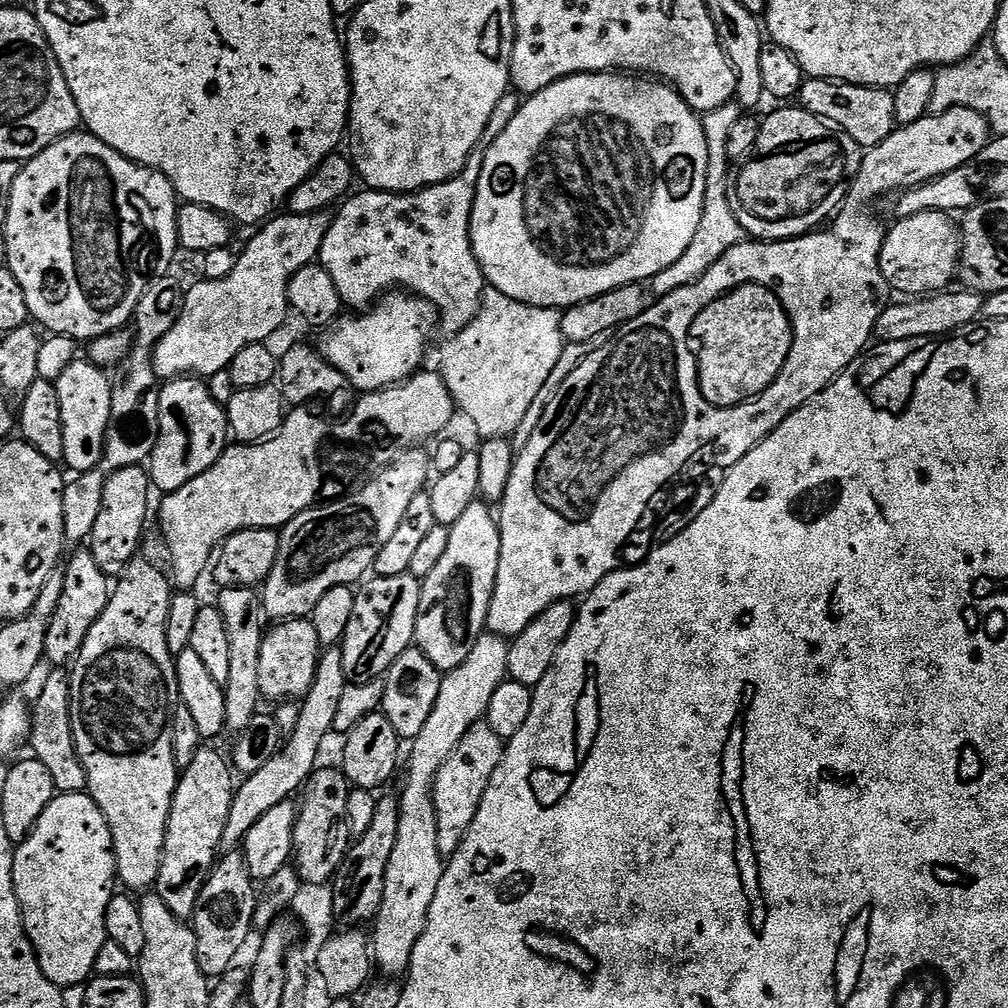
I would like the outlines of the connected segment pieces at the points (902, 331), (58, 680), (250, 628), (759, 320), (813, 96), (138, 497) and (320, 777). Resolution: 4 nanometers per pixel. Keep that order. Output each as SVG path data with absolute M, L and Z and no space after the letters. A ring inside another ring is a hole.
M963 286L957 287L957 289L957 292L952 292L953 290L941 290L923 298L912 298L904 302L908 304L889 303L880 311L880 317L876 323L874 333L875 339L880 342L887 342L890 340L913 340L914 338L922 338L923 336L949 336L950 333L957 332L958 329L965 328L968 324L977 323L984 311L984 296Z
M52 670L52 673L44 680L40 693L34 700L34 711L32 712L32 739L30 741L31 755L46 770L50 770L50 778L54 778L54 786L57 793L82 792L88 787L86 770L76 753L74 742L74 730L70 718L70 676L64 670Z
M221 588L218 595L218 607L222 614L222 622L226 622L226 638L230 641L230 678L226 678L224 697L226 698L227 731L238 734L250 726L250 722L257 716L259 704L262 704L260 687L258 686L258 658L262 658L262 642L266 631L266 620L262 615L262 600L256 588Z
M740 284L700 311L692 324L691 339L700 343L700 349L697 347L694 355L702 398L715 408L733 408L761 396L774 378L778 378L792 349L792 320L771 288L763 288L761 284Z
M805 79L798 93L799 107L844 129L854 142L867 150L878 146L897 127L894 98L887 88L863 88L861 84L842 84L839 80Z
M135 464L118 470L108 478L102 494L102 511L90 537L90 551L100 569L109 578L124 575L125 567L137 559L140 539L144 536L144 523L148 520L148 492L153 491L150 472L147 467Z
M317 767L303 789L304 801L299 801L292 839L294 867L306 884L325 884L335 877L346 855L344 836L348 832L347 798L350 791L348 779L339 767Z

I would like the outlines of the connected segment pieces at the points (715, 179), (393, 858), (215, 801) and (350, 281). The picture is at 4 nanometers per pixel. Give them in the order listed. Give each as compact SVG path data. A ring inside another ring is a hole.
M737 101L723 104L716 110L703 113L701 124L707 144L707 174L706 174L706 195L703 198L702 218L698 224L698 230L694 239L687 246L686 252L682 254L678 262L666 270L652 276L649 281L648 290L653 297L659 298L682 285L692 284L698 280L702 273L710 268L730 248L738 245L747 239L747 233L735 218L729 206L728 185L730 183L730 161L728 158L728 146L730 129L742 115L742 109Z
M480 636L466 662L443 673L434 711L426 726L422 726L422 734L411 741L412 753L406 756L408 773L404 776L404 793L398 796L398 842L394 842L394 854L390 854L390 866L386 866L382 906L374 921L374 960L379 971L381 968L388 975L385 977L400 978L407 973L414 946L418 938L422 938L428 921L430 902L434 902L438 882L444 873L446 860L440 855L436 807L432 797L436 775L438 770L442 770L446 758L454 754L458 742L462 742L466 733L487 717L494 690L509 679L508 645L509 641L502 636Z
M201 746L194 754L194 762L182 769L176 781L154 892L180 920L187 921L196 913L204 883L218 863L222 834L226 830L226 820L230 818L234 795L232 776L234 772L225 753L223 756L212 746Z
M479 146L464 169L446 182L417 192L357 191L335 209L318 263L334 278L341 305L364 310L389 290L407 290L440 311L440 324L448 334L461 332L472 321L486 287L470 242L470 218L483 161L484 148Z

